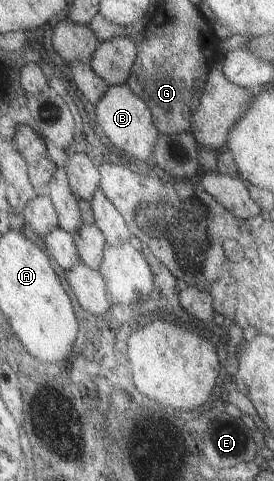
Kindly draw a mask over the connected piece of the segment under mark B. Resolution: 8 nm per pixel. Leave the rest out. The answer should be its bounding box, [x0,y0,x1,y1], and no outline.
[93,84,159,163]

